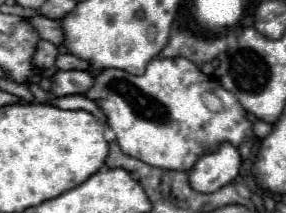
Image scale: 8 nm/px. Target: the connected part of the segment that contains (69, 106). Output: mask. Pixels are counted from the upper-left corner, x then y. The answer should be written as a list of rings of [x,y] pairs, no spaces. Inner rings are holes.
[[[69,95],[57,97],[51,100],[51,104],[63,110],[86,110],[95,115],[101,121],[105,121],[105,115],[99,109],[97,103],[91,101],[84,95]]]

